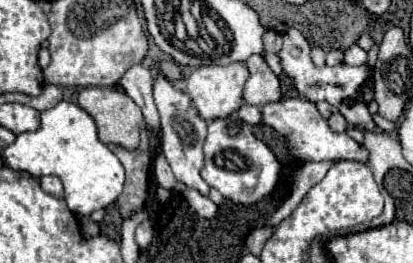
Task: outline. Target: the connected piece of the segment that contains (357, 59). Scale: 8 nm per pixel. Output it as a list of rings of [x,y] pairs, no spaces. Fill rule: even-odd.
[[[353,44],[351,48],[345,50],[345,64],[349,64],[349,66],[363,66],[363,64],[367,64],[367,52],[363,48],[359,48],[357,44]]]

